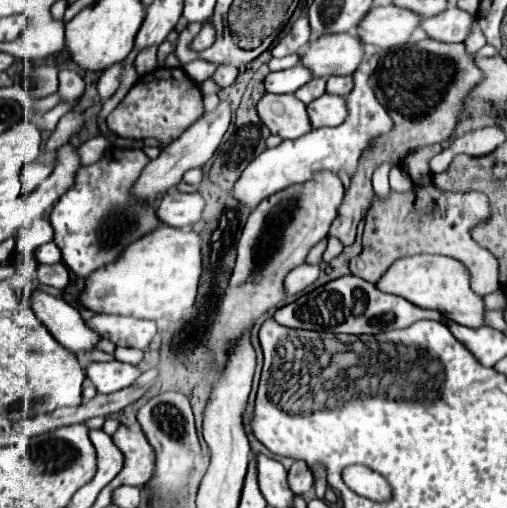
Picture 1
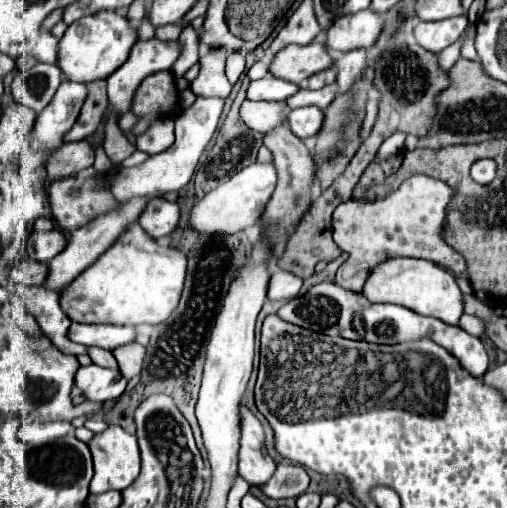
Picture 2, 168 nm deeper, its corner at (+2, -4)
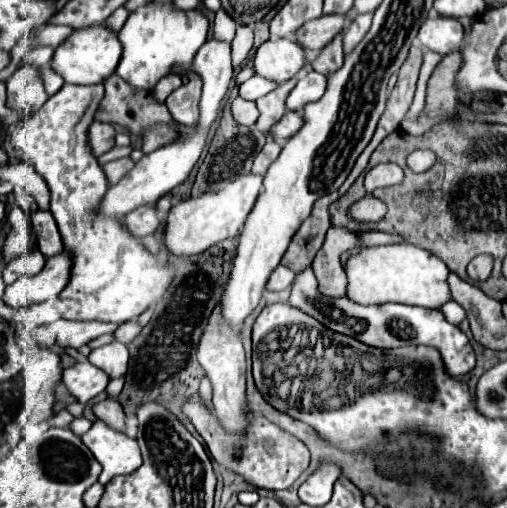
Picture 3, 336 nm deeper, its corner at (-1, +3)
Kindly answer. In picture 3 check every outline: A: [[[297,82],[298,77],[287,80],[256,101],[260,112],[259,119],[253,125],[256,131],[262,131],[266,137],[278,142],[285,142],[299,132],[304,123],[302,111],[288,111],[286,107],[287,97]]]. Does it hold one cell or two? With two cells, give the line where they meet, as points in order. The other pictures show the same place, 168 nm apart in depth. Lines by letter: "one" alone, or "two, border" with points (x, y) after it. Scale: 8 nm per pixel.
A: two, border (287, 110), (270, 130), (270, 136)

